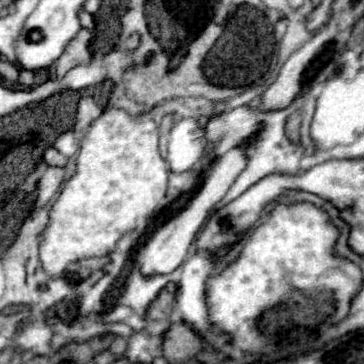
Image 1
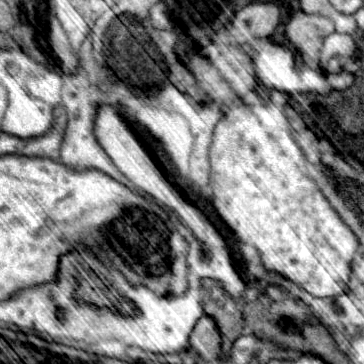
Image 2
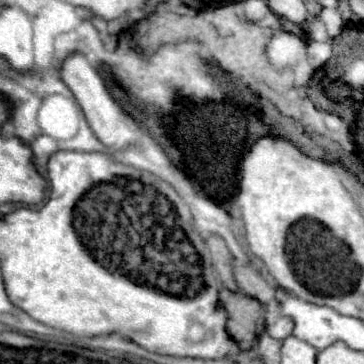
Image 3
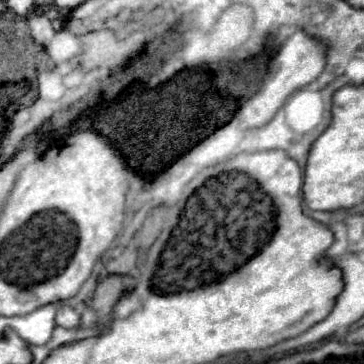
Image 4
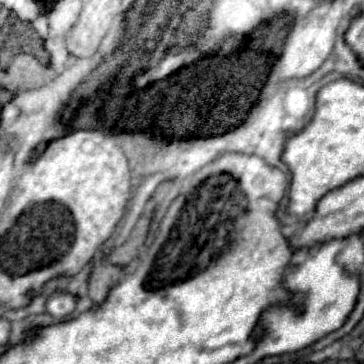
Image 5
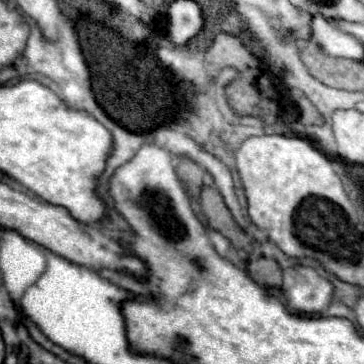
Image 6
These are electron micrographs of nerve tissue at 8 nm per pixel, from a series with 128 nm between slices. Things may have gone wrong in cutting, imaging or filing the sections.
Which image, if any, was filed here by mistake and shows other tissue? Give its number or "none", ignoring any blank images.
none

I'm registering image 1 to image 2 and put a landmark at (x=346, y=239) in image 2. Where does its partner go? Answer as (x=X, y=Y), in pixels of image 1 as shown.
(x=26, y=232)

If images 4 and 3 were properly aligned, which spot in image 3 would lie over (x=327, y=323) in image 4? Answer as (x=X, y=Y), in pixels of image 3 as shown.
(x=36, y=323)

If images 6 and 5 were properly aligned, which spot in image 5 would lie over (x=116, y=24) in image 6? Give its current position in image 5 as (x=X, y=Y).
(x=247, y=24)

